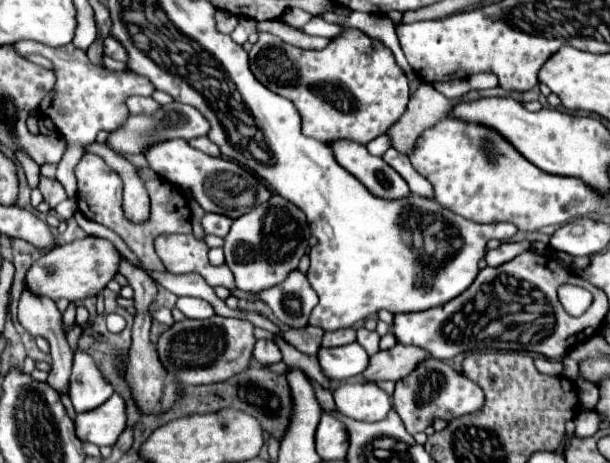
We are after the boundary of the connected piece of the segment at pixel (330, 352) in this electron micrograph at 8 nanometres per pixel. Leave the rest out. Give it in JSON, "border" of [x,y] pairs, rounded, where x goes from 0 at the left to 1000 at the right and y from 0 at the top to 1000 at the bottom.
{"border":[[[574,741],[567,749],[544,749],[544,754],[525,754],[521,780],[528,801],[551,823],[564,823],[574,814],[590,810],[603,793],[603,762],[593,745]]]}

